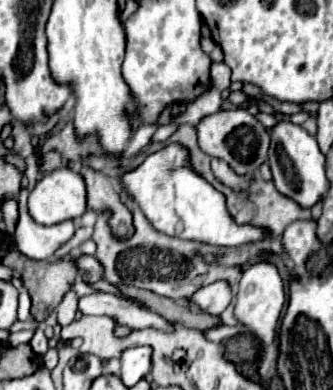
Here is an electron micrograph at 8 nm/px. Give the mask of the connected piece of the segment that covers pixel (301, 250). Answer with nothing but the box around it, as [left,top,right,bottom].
[282,221,316,265]

